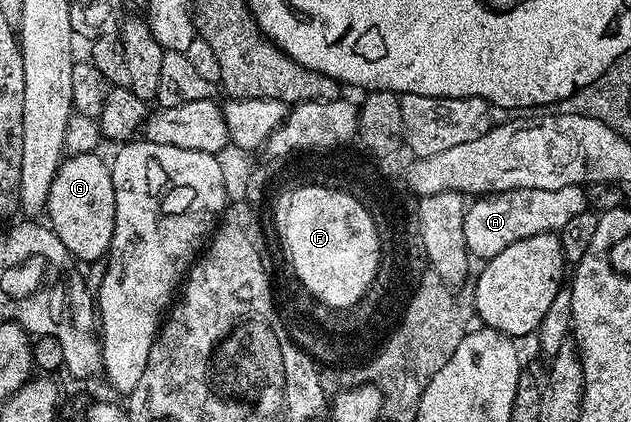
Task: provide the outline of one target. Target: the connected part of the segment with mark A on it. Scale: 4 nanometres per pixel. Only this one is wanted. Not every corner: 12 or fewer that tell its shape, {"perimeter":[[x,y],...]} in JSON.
{"perimeter":[[580,186],[514,189],[472,200],[472,258],[563,231],[588,212]]}

